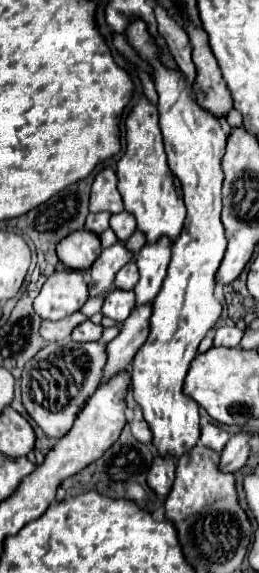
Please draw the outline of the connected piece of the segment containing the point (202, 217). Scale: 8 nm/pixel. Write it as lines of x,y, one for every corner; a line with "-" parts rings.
134,20
126,32
128,42
136,52
154,66
156,92
158,92
158,112
160,128
164,136
164,146
168,154
168,166
180,180
184,190
184,204
188,208
184,228
172,244
172,260
168,266
168,276
152,302
150,334
146,344
136,352
130,378
136,402
142,406
144,418
152,430
152,444
158,454
174,454
180,458
188,452
198,436
198,404
188,394
184,394
184,378
190,362
198,354
198,344
210,328
218,322
222,314
222,304
216,298
216,272
226,252
226,236
220,220
222,212
222,168
220,160
224,156
226,136
220,122
202,110
196,100
192,86
186,82
182,72
166,70
156,58
156,46
146,32
146,24

